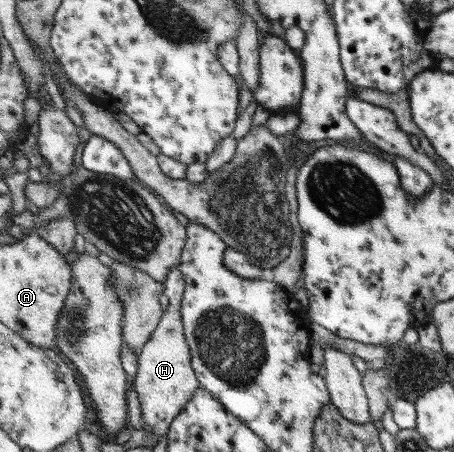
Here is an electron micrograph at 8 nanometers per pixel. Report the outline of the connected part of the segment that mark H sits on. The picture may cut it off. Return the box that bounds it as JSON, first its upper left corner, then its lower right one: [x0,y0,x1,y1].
[132,264,202,436]

